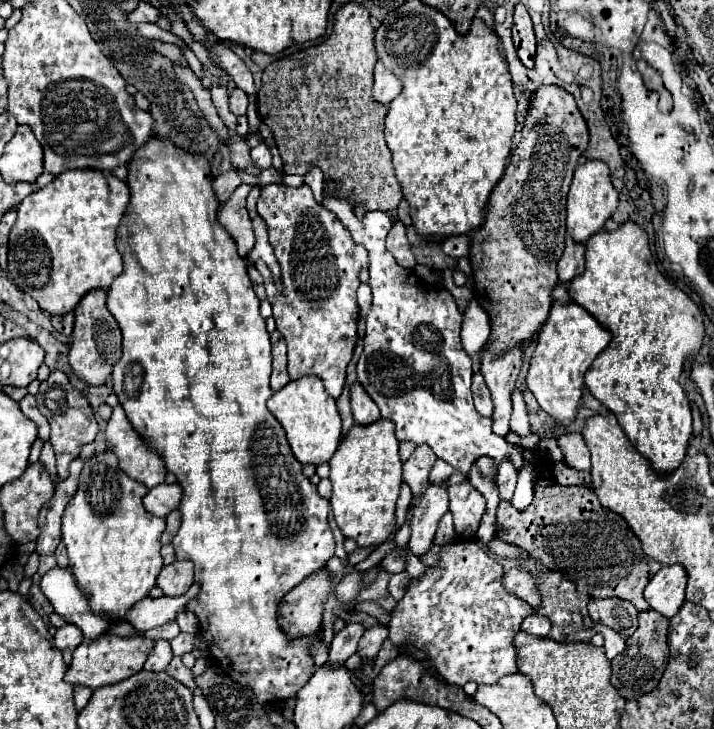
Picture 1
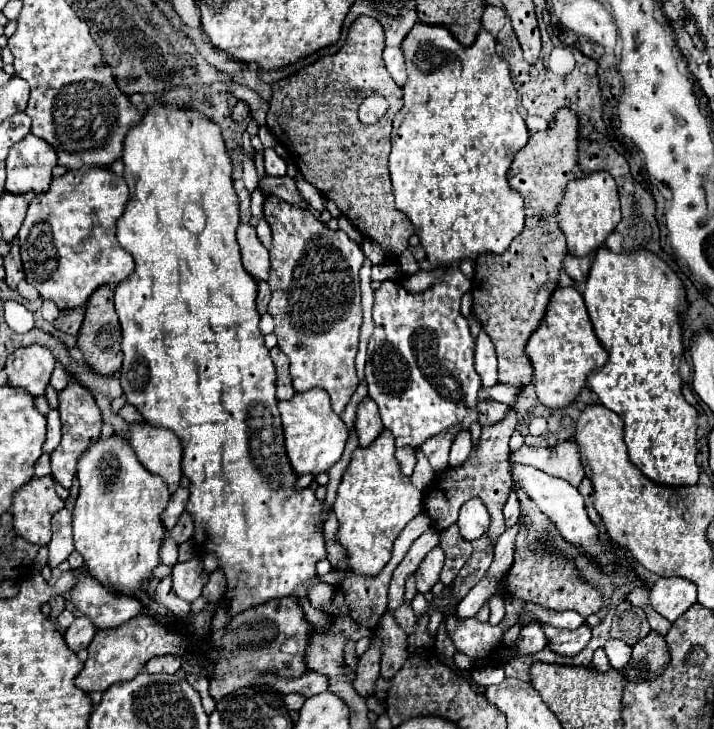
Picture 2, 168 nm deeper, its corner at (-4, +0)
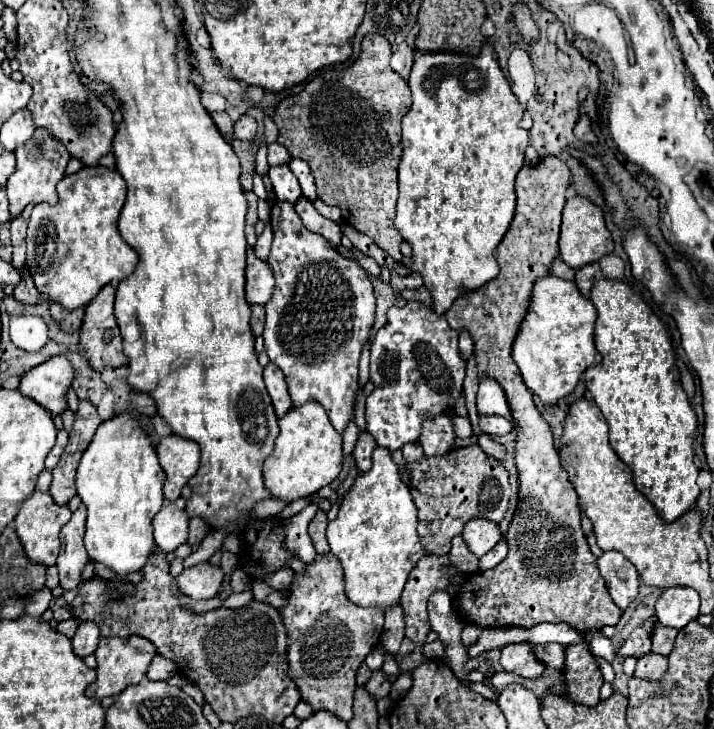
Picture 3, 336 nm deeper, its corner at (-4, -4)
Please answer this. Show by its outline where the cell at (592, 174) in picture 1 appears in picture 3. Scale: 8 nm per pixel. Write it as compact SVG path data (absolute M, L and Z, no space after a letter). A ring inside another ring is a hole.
M579 196L569 198L565 208L563 208L563 224L561 224L561 236L559 236L559 256L561 256L561 260L569 268L579 270L581 266L597 262L599 258L607 256L611 252L613 252L613 240L611 240L611 234L605 226L603 210L587 198L579 198Z

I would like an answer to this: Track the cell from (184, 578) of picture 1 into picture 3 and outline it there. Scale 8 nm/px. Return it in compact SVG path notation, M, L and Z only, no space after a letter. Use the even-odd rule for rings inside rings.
M209 562L185 568L179 576L179 588L183 594L187 594L193 600L211 600L217 596L221 584L223 584L223 570L221 566L213 566Z

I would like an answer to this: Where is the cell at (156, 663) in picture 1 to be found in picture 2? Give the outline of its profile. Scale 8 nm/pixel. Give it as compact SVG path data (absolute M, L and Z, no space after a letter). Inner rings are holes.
M171 654L155 656L145 666L145 670L149 674L175 674L179 668L181 668L181 658L179 656L171 656Z

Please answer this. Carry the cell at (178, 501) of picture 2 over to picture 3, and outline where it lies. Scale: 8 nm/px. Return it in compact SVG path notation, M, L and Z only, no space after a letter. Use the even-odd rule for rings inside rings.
M185 498L163 504L159 514L153 518L153 532L155 544L165 552L173 552L181 544L187 544L189 516L185 512Z

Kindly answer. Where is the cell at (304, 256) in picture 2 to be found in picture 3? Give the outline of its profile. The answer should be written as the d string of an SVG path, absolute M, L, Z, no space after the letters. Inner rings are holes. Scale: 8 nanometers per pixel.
M275 202L275 204L273 204L273 208L271 208L271 226L273 226L275 240L273 240L273 246L271 246L271 254L269 254L269 258L267 258L267 264L269 264L269 268L273 270L273 276L275 276L275 292L273 292L271 300L265 304L265 314L267 314L265 332L263 332L265 352L267 352L269 360L271 360L273 364L277 364L277 366L281 368L281 372L285 374L285 382L287 382L287 386L289 386L289 394L291 394L293 406L295 406L295 408L297 408L297 406L303 406L307 400L319 402L319 404L327 410L327 414L329 414L335 430L341 434L341 432L347 428L349 420L353 418L353 402L355 402L355 394L357 394L357 388L359 388L359 386L357 386L359 358L361 358L363 344L369 340L371 326L373 326L373 322L375 322L375 294L373 294L373 286L371 286L365 270L363 270L357 262L347 260L347 258L345 258L341 252L337 252L323 236L319 236L319 234L315 234L315 232L309 232L309 230L303 226L301 218L297 216L295 208L293 208L289 202Z

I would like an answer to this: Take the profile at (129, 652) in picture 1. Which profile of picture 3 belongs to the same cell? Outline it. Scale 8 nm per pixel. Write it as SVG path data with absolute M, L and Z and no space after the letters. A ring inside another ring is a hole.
M127 636L127 638L101 638L97 646L97 680L87 688L87 696L93 700L101 700L105 696L117 696L131 684L139 684L147 674L147 668L155 656L155 646L143 636Z

